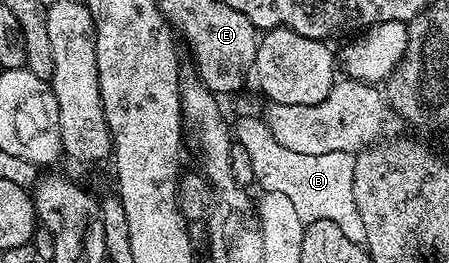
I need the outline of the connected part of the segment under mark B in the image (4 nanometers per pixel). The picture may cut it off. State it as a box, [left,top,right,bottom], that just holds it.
[233,117,366,244]

